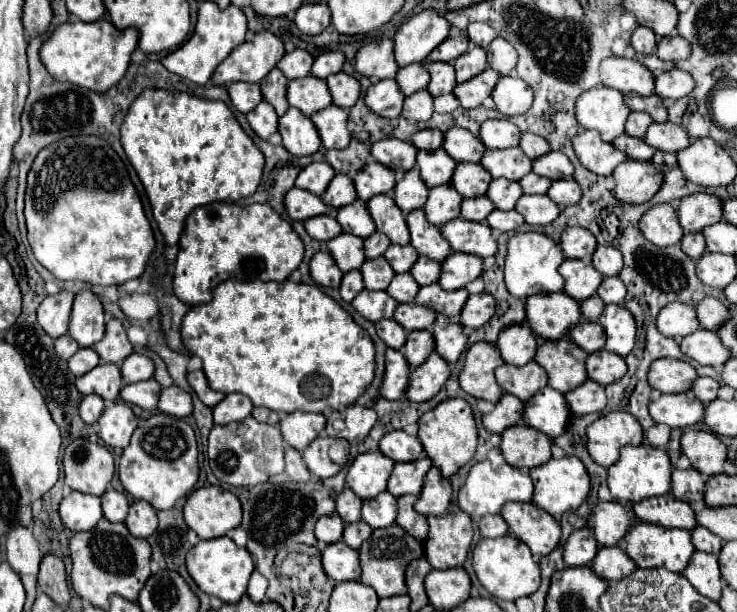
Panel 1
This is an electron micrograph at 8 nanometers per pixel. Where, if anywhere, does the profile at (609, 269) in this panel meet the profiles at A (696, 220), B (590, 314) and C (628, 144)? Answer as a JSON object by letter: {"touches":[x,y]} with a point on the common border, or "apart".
{"A":"apart","B":"apart","C":"apart"}

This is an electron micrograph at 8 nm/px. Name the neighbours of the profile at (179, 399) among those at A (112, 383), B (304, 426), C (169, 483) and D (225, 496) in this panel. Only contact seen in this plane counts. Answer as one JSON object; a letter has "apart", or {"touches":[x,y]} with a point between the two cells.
{"A":"apart","B":"apart","C":{"touches":[171,414]},"D":"apart"}

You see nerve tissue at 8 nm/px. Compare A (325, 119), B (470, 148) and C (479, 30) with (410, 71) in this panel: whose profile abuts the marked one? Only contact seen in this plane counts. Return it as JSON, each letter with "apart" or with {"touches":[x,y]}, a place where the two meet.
{"A":"apart","B":"apart","C":"apart"}

